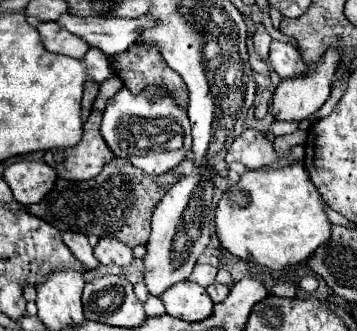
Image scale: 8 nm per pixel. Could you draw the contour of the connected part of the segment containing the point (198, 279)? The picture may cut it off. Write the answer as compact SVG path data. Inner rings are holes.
M196 264L196 266L194 266L194 272L190 274L188 280L192 280L192 282L196 282L196 284L200 284L200 286L206 288L206 286L214 284L216 274L218 274L218 268L216 268L216 266L210 266L210 264Z

